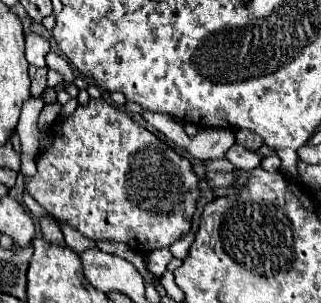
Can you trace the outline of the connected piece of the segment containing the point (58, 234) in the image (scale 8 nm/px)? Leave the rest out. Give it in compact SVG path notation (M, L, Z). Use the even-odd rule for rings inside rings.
M46 214L46 216L40 216L40 228L42 228L42 234L48 242L54 242L58 246L64 246L64 234L60 230L60 224L54 222L54 216Z

